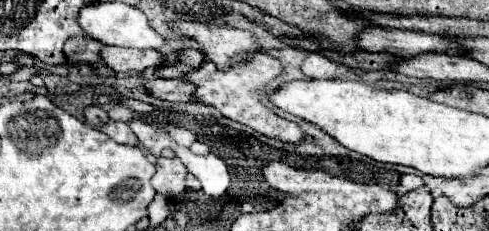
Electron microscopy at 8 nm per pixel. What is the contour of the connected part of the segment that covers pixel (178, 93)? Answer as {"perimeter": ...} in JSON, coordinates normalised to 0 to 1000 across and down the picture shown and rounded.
{"perimeter":[[[309,342],[297,359],[301,394],[337,437],[395,437],[399,429],[399,368],[382,359],[382,342]]]}

